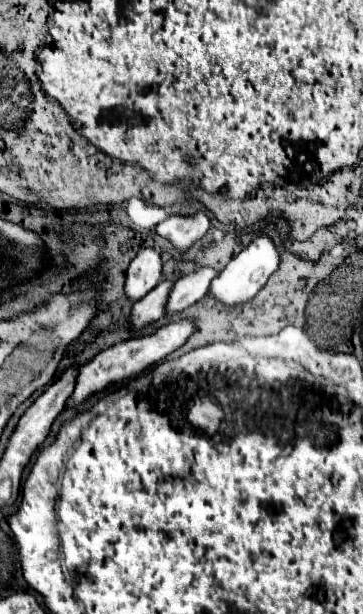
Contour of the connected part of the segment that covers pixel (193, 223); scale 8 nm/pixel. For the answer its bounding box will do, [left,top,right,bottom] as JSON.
[157,212,209,252]

